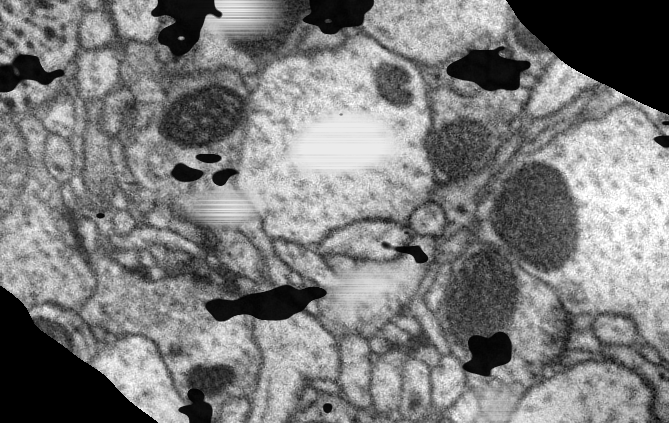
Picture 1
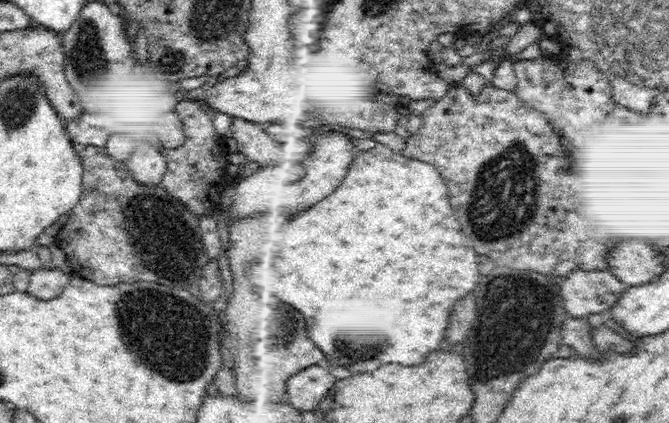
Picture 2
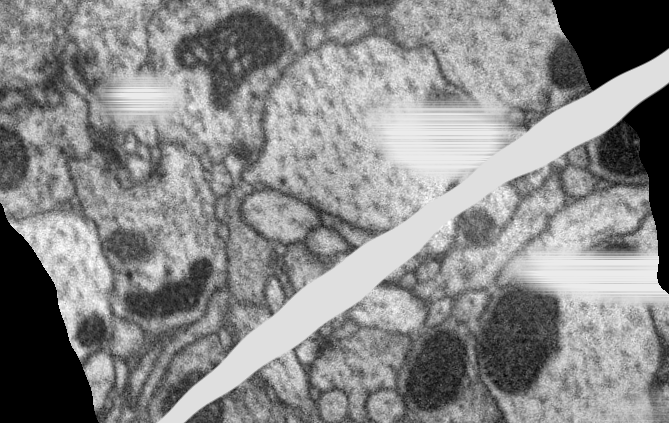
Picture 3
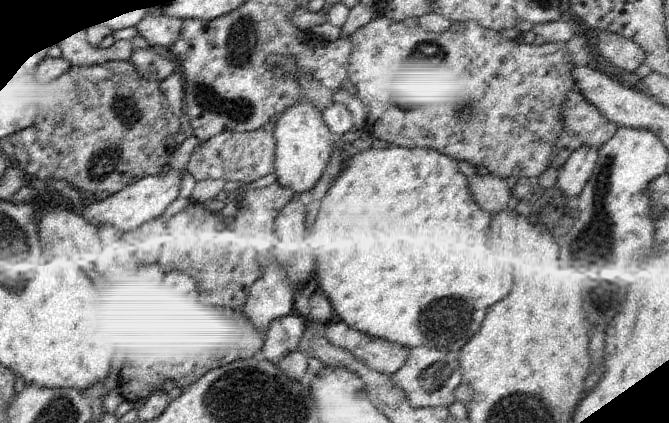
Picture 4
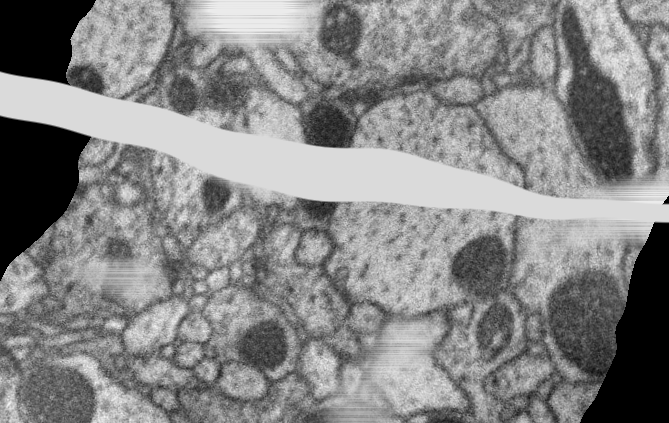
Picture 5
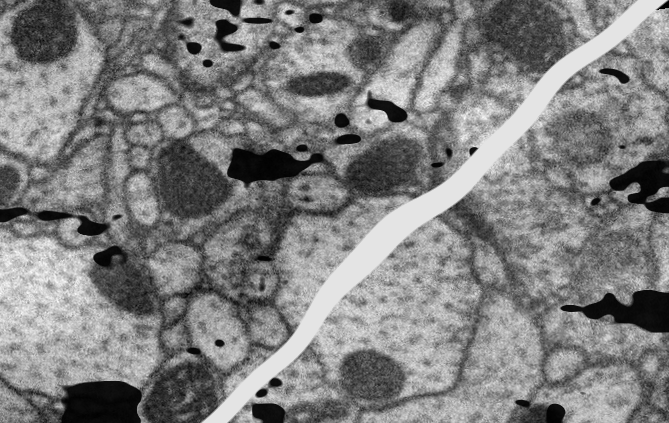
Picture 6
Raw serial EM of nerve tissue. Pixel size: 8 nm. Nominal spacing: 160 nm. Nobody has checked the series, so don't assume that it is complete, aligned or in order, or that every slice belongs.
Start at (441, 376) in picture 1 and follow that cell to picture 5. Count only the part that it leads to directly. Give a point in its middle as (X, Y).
(242, 381)

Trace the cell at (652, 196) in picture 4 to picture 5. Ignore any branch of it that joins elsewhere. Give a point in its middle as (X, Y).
(641, 5)

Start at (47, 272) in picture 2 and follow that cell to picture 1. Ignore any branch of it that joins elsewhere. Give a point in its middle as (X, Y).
(611, 329)

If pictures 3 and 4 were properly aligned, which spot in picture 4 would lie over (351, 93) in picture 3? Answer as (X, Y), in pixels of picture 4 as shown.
(434, 221)

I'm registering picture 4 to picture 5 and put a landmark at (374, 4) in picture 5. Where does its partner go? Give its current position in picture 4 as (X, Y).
(456, 55)

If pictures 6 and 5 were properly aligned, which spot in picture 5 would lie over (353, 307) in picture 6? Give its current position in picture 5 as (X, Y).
(417, 251)

